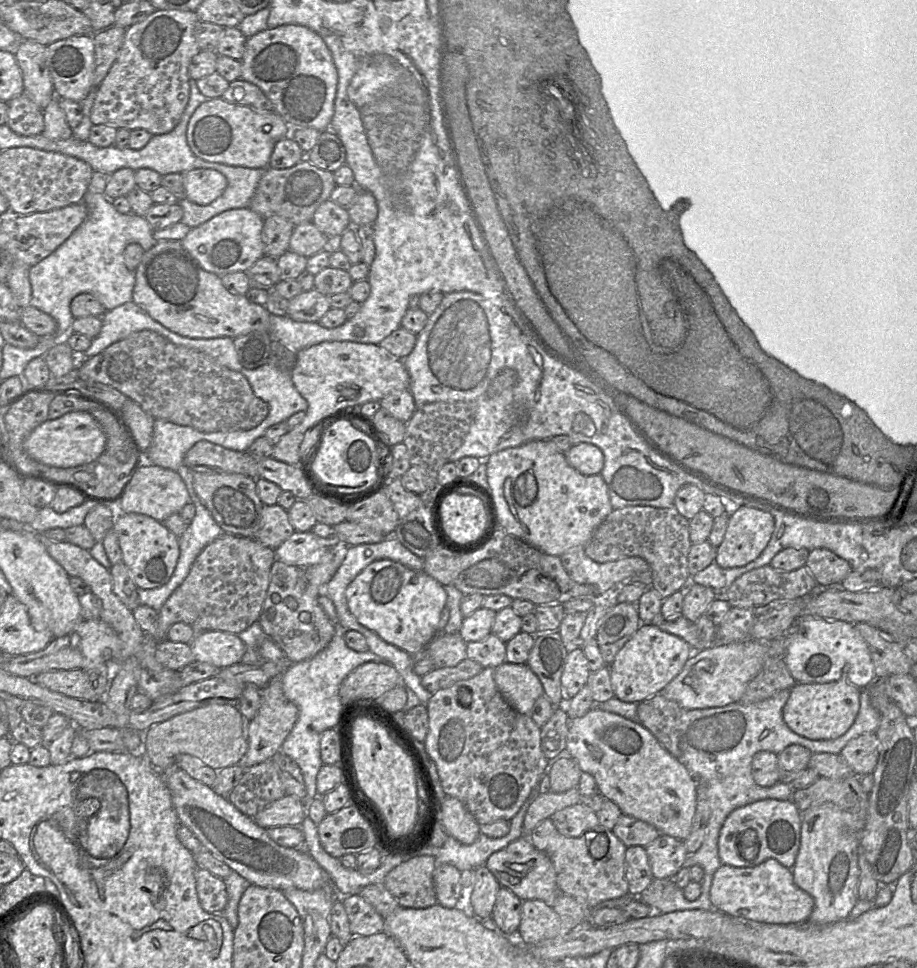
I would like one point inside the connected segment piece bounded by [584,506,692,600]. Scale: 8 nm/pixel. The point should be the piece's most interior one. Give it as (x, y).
(661, 536)

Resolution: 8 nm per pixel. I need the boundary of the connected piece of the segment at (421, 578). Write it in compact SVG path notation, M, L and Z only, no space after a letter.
M383 559L370 563L350 582L346 600L350 612L361 625L410 655L419 655L438 634L447 593L444 586L424 570L413 570Z

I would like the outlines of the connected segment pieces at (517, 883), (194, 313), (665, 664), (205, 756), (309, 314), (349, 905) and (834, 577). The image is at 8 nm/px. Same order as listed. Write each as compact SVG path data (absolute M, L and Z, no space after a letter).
M521 836L511 842L504 849L489 856L485 867L496 877L501 887L506 887L521 900L542 900L552 907L552 903L559 893L556 873L550 858L537 850L530 839Z
M178 240L158 241L144 252L135 270L132 302L167 329L188 338L230 337L235 339L253 331L269 331L271 314L266 307L250 302L245 295L230 293L224 287L221 278L204 270L199 262L184 248L182 242Z
M642 623L609 665L615 697L626 703L640 703L657 694L681 672L691 655L691 646L682 638L654 624Z
M208 704L178 714L147 729L144 732L142 754L160 772L177 767L175 758L180 754L194 756L219 771L243 761L248 750L247 722L233 705Z
M314 288L289 300L287 316L295 321L319 322L330 308L329 296Z
M359 894L340 898L353 936L370 936L384 931L384 918Z
M826 548L810 550L805 566L818 587L838 586L853 571L848 561Z

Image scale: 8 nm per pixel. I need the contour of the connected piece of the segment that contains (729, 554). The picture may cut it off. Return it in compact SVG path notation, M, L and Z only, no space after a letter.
M735 504L729 512L724 539L716 549L715 562L722 568L733 568L755 560L770 541L774 526L770 512Z

